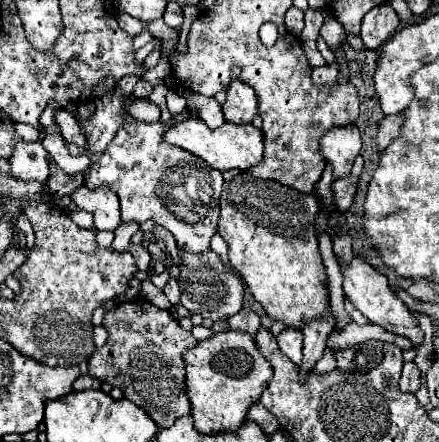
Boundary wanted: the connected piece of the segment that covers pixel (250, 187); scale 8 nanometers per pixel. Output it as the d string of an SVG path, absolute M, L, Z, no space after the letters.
M241 172L231 182L225 182L221 194L221 218L217 232L229 244L231 264L239 270L249 292L263 306L265 314L289 328L301 328L305 320L317 320L329 306L329 292L325 288L327 274L315 236L317 212L319 204L313 194L301 194L275 180L253 178L249 172Z

